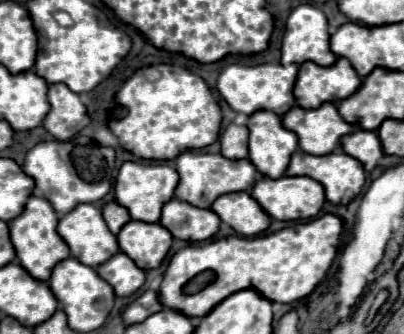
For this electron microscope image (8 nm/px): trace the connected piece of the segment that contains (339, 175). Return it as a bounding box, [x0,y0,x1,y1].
[285,150,365,204]

